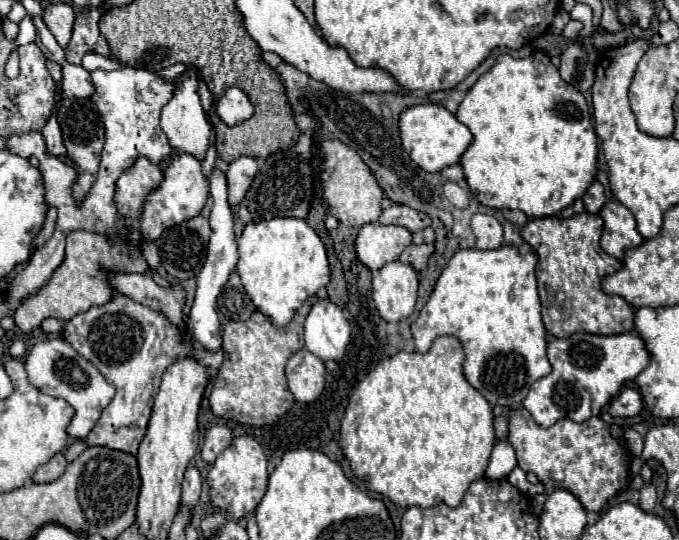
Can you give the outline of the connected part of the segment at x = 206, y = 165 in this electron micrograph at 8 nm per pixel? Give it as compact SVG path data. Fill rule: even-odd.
M212 142L212 146L206 152L206 158L202 160L202 172L206 178L210 178L214 170L216 170L216 150L214 150L214 142Z

